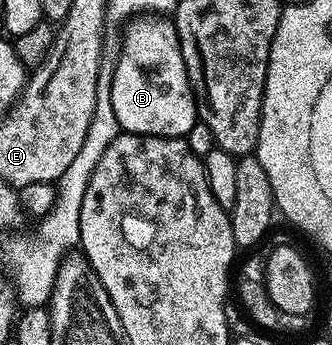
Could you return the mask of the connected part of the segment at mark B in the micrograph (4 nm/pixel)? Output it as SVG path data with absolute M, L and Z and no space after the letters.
M141 16L126 28L121 55L111 66L111 108L115 108L115 120L124 133L184 139L193 125L198 125L197 100L181 55L177 27L161 18Z

